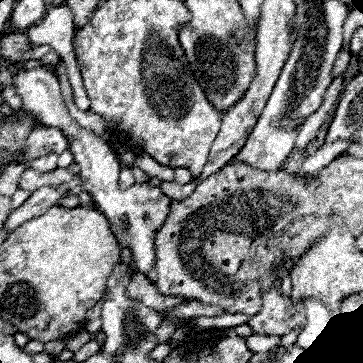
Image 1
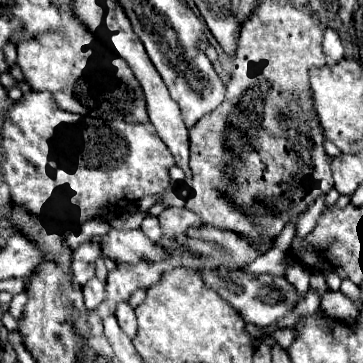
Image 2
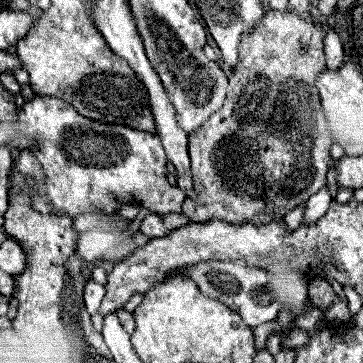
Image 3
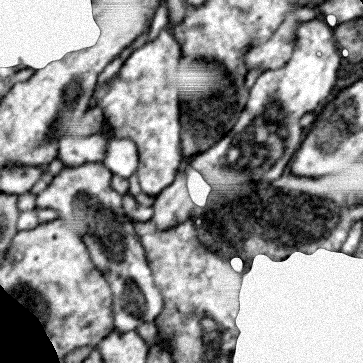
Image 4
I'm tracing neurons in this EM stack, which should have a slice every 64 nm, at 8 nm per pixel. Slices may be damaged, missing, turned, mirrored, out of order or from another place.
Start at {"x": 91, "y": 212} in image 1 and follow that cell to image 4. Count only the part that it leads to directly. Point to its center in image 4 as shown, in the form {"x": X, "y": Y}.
{"x": 48, "y": 299}

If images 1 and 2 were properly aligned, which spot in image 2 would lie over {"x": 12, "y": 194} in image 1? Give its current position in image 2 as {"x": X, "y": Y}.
{"x": 105, "y": 333}

